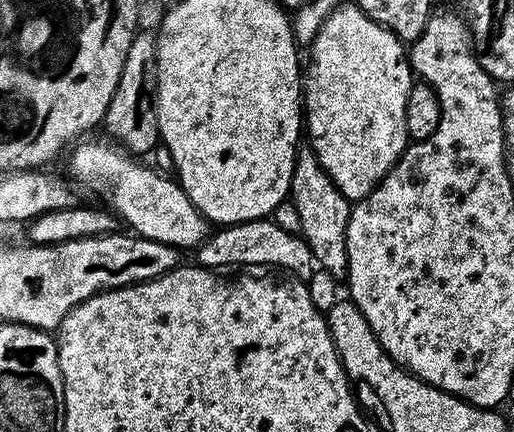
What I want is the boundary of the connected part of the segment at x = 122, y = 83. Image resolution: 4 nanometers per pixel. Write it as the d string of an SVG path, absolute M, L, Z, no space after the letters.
M137 31L134 42L130 42L130 54L126 54L126 66L122 66L118 90L114 90L114 98L110 98L102 125L103 131L108 131L123 151L137 158L144 158L161 143L156 117L156 36L144 31Z

